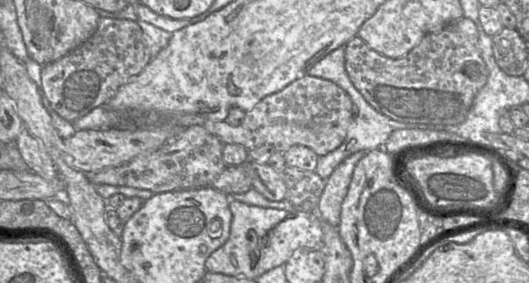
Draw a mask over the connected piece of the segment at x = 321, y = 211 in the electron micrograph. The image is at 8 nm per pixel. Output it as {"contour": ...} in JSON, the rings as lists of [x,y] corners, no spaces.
{"contour":[[[361,150],[350,155],[335,168],[326,180],[316,211],[322,221],[338,227],[342,203],[347,195],[354,168],[370,151],[372,150]]]}

